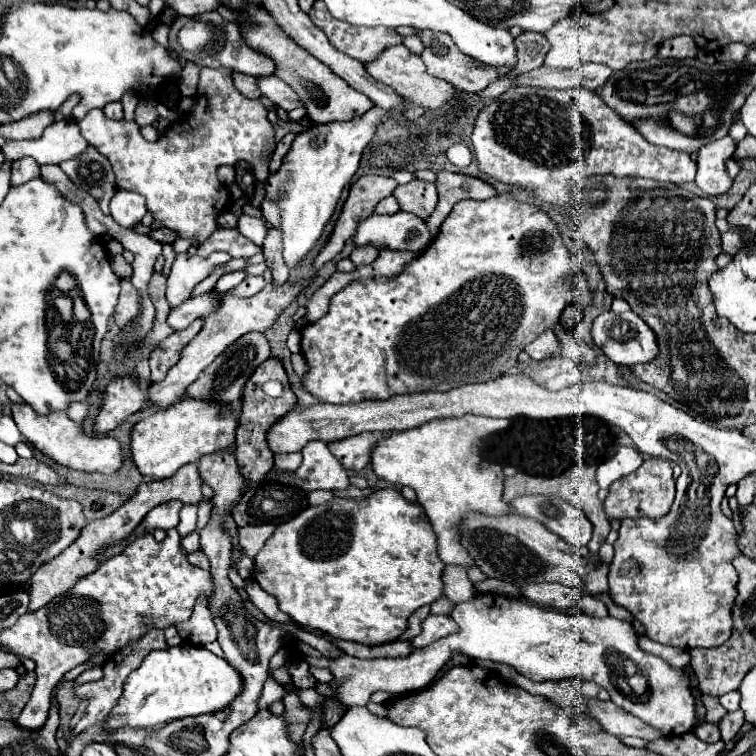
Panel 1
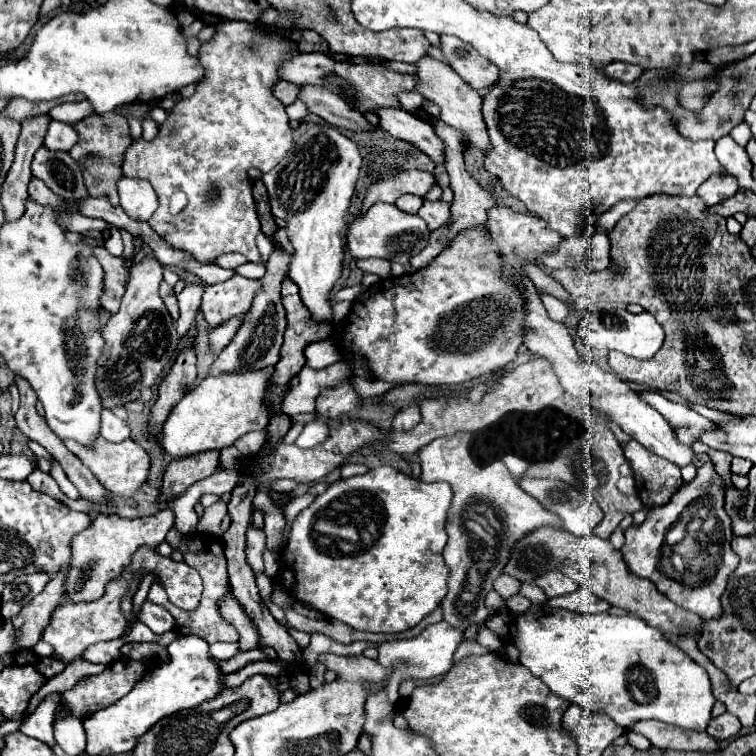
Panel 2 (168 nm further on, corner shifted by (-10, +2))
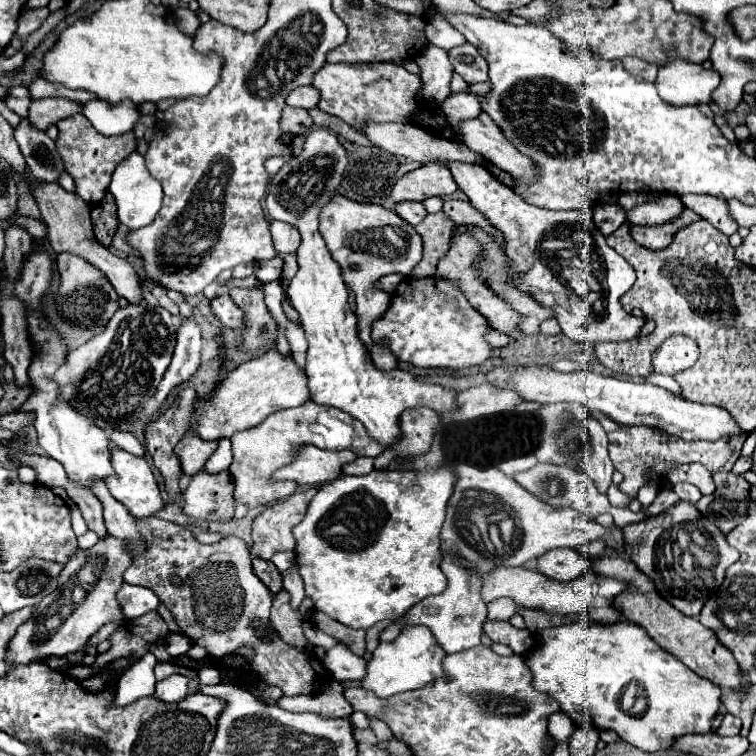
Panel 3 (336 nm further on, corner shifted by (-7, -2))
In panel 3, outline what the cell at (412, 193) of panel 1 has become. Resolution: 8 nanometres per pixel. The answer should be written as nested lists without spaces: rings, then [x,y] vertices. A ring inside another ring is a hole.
[[[445,212],[425,216],[425,220],[417,226],[417,232],[423,238],[423,258],[413,268],[411,276],[415,278],[435,276],[435,264],[447,252],[453,228],[455,228],[455,222]]]

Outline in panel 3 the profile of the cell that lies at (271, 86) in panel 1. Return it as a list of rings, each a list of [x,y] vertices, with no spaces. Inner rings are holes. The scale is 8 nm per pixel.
[[[365,122],[363,124],[363,136],[377,148],[397,154],[397,156],[405,156],[409,160],[417,160],[417,162],[439,162],[439,160],[453,160],[453,162],[471,162],[471,164],[481,164],[483,158],[475,152],[471,152],[467,146],[463,144],[455,144],[449,142],[445,138],[437,138],[433,134],[427,134],[423,128],[419,126],[411,126],[411,124],[395,124],[395,122]]]

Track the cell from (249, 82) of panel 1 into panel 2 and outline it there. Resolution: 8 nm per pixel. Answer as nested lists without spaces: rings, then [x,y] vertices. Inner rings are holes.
[[[278,82],[276,84],[276,88],[274,88],[274,94],[276,94],[276,98],[280,100],[280,102],[284,102],[284,104],[292,104],[298,96],[300,96],[300,86],[296,86],[296,84],[292,84],[292,82]]]

